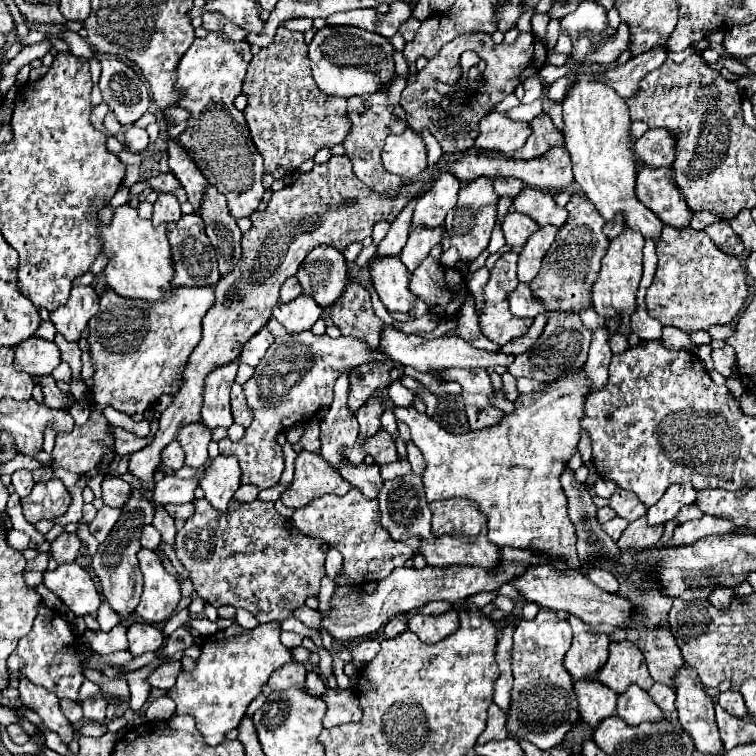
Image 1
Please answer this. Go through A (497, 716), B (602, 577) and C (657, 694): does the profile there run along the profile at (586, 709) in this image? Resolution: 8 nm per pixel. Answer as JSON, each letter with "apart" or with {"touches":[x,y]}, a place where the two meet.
{"A":"apart","B":"apart","C":"apart"}

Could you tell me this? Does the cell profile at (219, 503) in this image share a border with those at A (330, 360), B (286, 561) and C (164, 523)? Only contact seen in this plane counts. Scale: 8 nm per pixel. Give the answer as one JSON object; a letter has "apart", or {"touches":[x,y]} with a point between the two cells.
{"A":{"touches":[238,462]},"B":{"touches":[217,508]},"C":"apart"}

